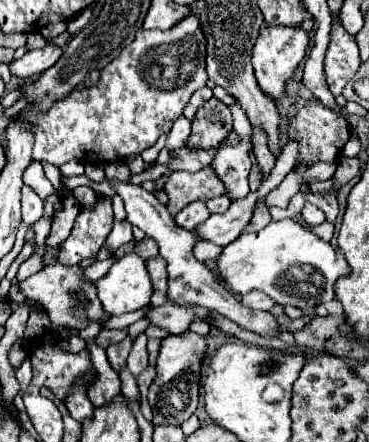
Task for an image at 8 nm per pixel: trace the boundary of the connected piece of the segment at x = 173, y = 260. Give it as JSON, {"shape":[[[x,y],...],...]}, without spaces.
{"shape":[[[109,179],[111,187],[115,189],[115,193],[125,201],[125,211],[127,211],[127,221],[135,227],[139,227],[147,237],[155,239],[161,251],[161,257],[167,259],[167,271],[169,271],[169,299],[177,305],[199,305],[205,309],[213,309],[225,317],[229,317],[231,321],[235,321],[239,327],[253,331],[257,335],[263,337],[279,337],[281,335],[281,325],[277,323],[277,317],[273,313],[263,313],[263,311],[253,311],[241,305],[241,301],[237,301],[237,297],[227,291],[223,285],[217,283],[213,271],[197,261],[191,253],[193,245],[195,245],[195,235],[193,233],[185,233],[185,229],[181,229],[173,217],[167,213],[165,205],[161,205],[157,201],[157,197],[149,191],[145,191],[141,185],[133,185],[129,181],[121,181],[121,179]]]}

